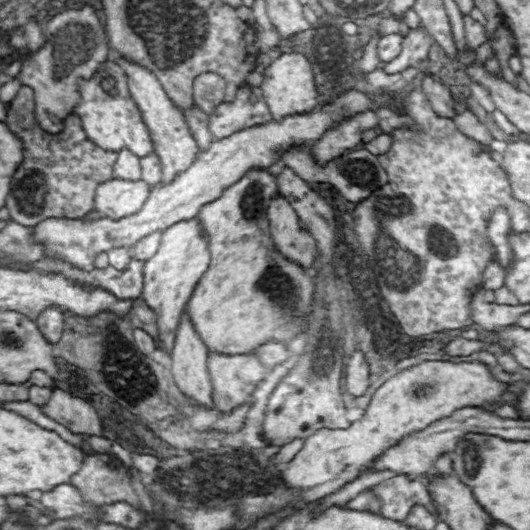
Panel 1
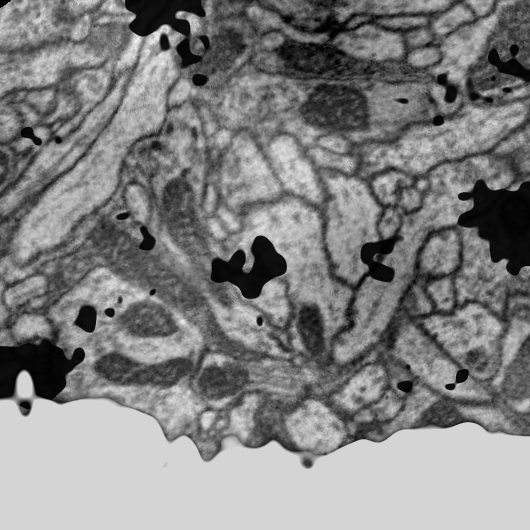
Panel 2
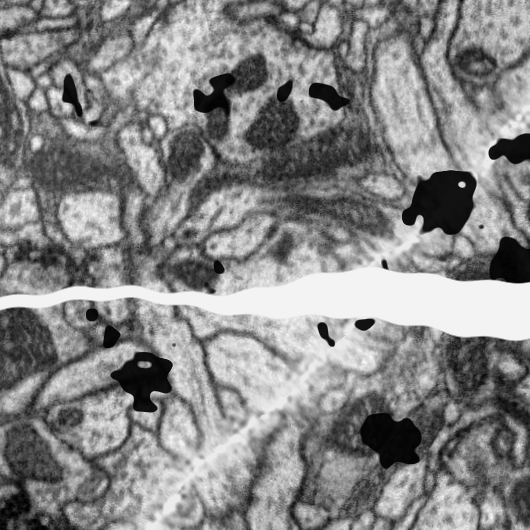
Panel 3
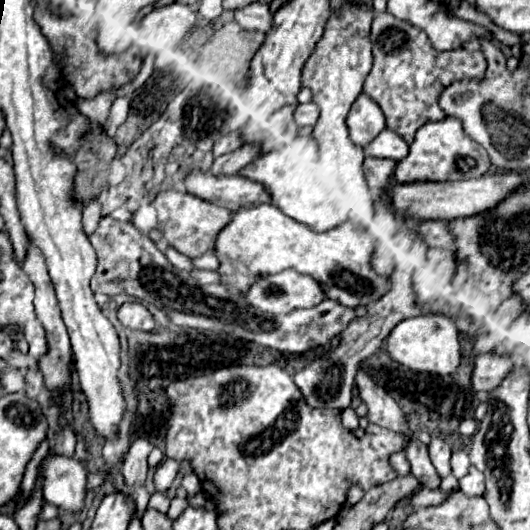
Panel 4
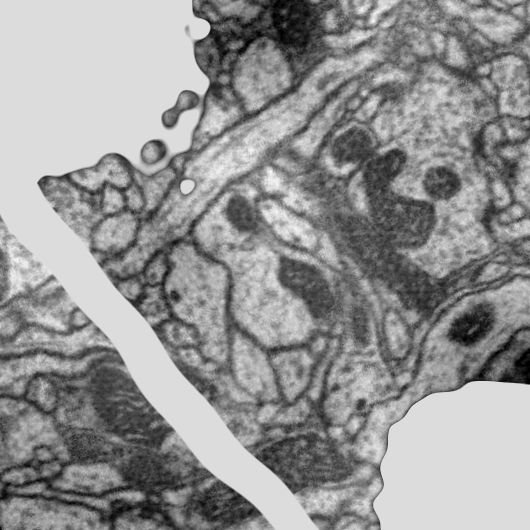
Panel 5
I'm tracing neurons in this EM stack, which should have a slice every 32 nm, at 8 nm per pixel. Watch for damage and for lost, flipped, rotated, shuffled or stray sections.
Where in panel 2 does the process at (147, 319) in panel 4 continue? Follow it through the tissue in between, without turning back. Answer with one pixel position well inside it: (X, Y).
(137, 200)

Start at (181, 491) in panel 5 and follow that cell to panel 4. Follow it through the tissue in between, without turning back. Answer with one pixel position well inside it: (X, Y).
(117, 116)

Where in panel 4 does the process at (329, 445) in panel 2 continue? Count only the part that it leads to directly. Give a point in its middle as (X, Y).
(430, 343)

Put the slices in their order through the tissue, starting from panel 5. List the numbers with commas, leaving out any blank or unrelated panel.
5, 1, 3, 2, 4

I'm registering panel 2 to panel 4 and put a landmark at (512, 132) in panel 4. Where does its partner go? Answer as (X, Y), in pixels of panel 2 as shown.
(529, 373)

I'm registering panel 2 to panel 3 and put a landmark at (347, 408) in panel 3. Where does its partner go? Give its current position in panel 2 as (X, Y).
(335, 132)

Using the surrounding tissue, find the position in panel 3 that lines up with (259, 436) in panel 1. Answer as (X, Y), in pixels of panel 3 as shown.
(439, 260)

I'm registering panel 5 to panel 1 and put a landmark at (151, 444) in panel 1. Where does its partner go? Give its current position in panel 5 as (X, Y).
(186, 476)

